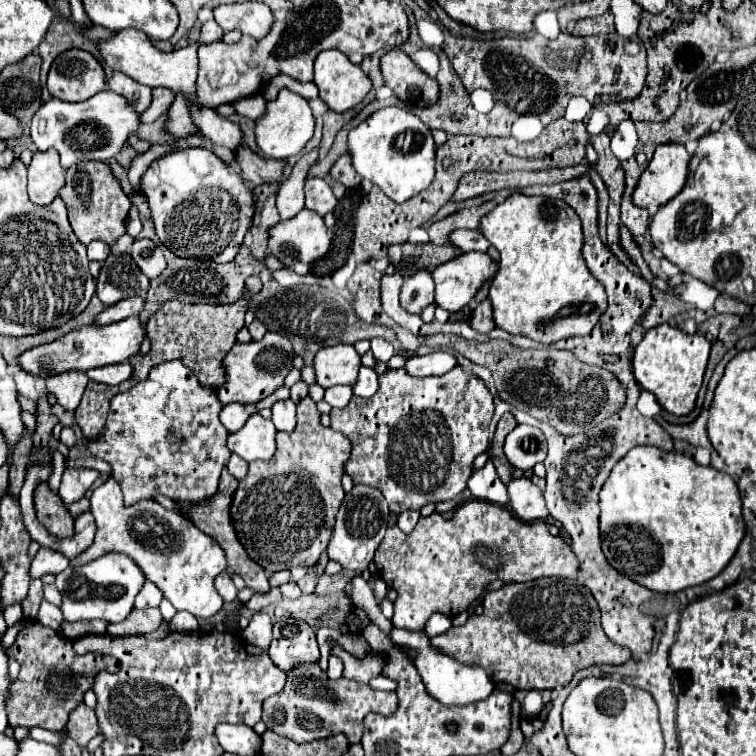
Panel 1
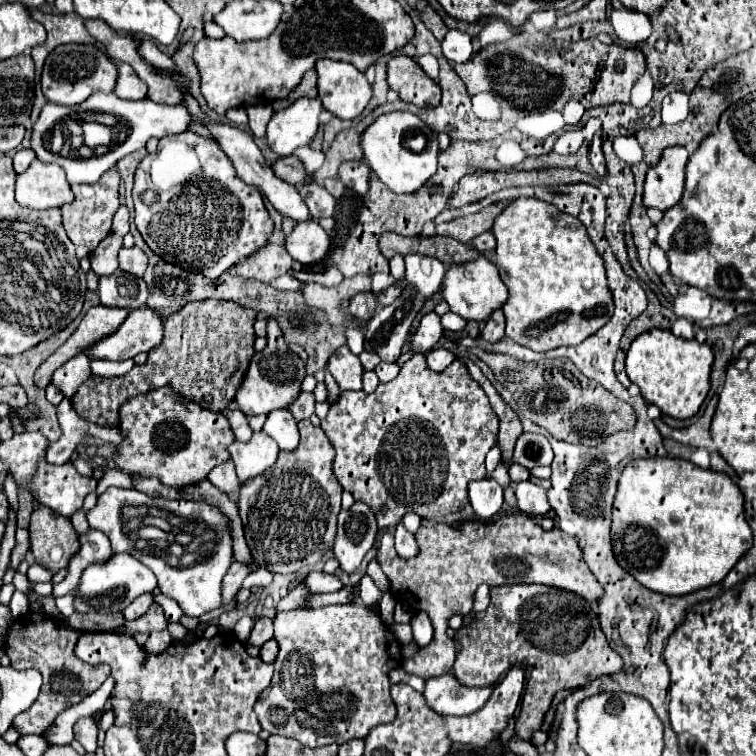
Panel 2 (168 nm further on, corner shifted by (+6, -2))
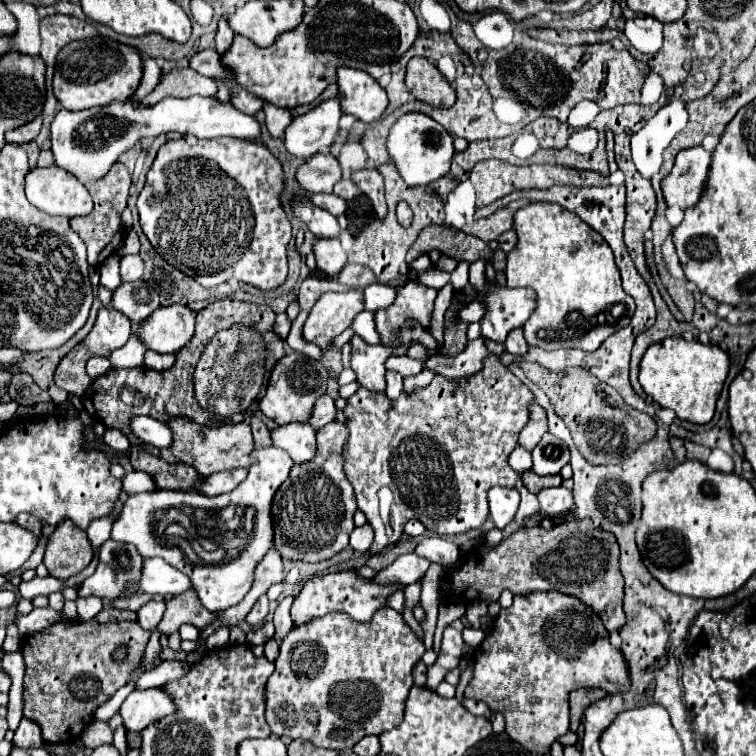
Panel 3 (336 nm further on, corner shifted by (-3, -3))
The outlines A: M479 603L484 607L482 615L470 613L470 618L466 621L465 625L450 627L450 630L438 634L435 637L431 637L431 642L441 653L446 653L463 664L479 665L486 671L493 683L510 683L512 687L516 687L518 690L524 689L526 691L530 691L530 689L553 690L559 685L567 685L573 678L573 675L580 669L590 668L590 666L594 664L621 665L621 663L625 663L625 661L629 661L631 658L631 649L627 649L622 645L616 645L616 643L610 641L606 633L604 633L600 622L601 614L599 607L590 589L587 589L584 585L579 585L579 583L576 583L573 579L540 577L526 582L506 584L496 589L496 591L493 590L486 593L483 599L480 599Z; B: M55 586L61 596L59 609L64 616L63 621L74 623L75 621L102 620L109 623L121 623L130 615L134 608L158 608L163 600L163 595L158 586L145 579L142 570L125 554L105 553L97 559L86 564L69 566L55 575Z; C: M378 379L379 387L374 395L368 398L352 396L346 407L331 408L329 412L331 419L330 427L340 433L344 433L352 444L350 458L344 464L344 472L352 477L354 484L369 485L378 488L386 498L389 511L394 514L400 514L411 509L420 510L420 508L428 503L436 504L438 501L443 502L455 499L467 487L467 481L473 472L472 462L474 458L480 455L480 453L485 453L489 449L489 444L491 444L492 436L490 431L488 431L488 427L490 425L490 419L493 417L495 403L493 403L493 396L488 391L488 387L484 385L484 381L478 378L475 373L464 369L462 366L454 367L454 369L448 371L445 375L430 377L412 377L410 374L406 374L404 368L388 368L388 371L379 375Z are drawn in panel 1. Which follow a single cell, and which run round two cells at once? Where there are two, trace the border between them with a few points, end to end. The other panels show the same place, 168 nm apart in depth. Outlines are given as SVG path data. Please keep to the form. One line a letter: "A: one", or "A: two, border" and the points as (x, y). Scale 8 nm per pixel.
A: one
B: two, border (146, 580), (134, 598), (135, 607)
C: one

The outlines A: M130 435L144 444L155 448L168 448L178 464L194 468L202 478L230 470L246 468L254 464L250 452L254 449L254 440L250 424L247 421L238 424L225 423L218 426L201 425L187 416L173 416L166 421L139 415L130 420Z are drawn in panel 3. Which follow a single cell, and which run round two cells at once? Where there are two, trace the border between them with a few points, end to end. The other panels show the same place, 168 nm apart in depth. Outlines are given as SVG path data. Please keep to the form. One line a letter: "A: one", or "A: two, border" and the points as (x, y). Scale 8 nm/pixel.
A: two, border (164, 421), (171, 438), (168, 447)

